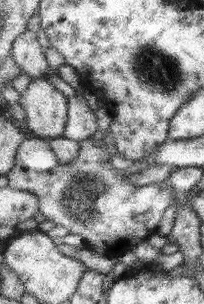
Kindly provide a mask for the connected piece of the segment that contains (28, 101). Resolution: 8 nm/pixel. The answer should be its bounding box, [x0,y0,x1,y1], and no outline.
[20,78,70,140]

